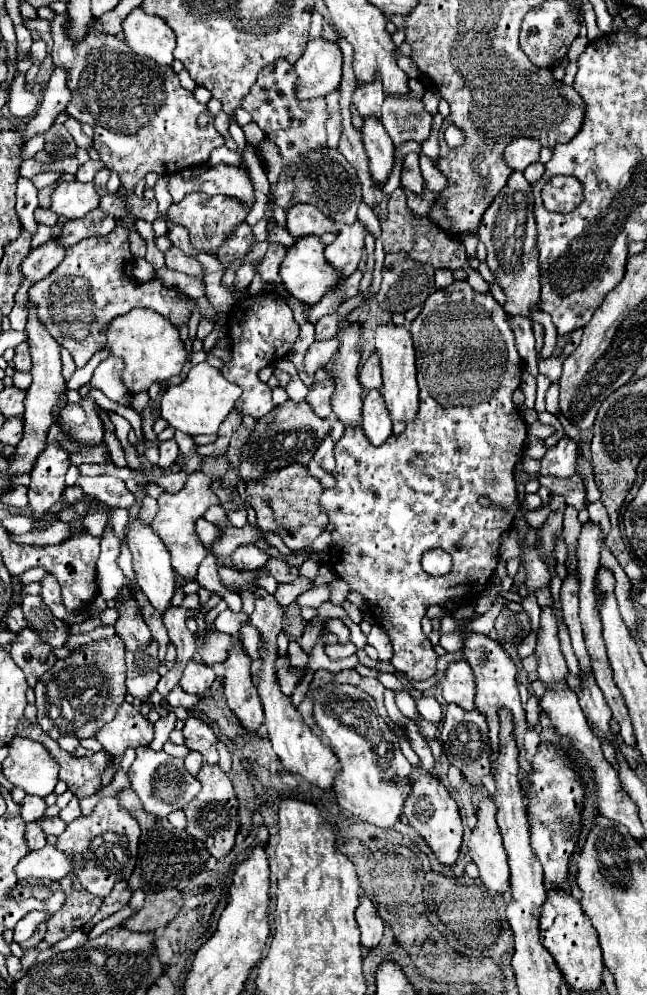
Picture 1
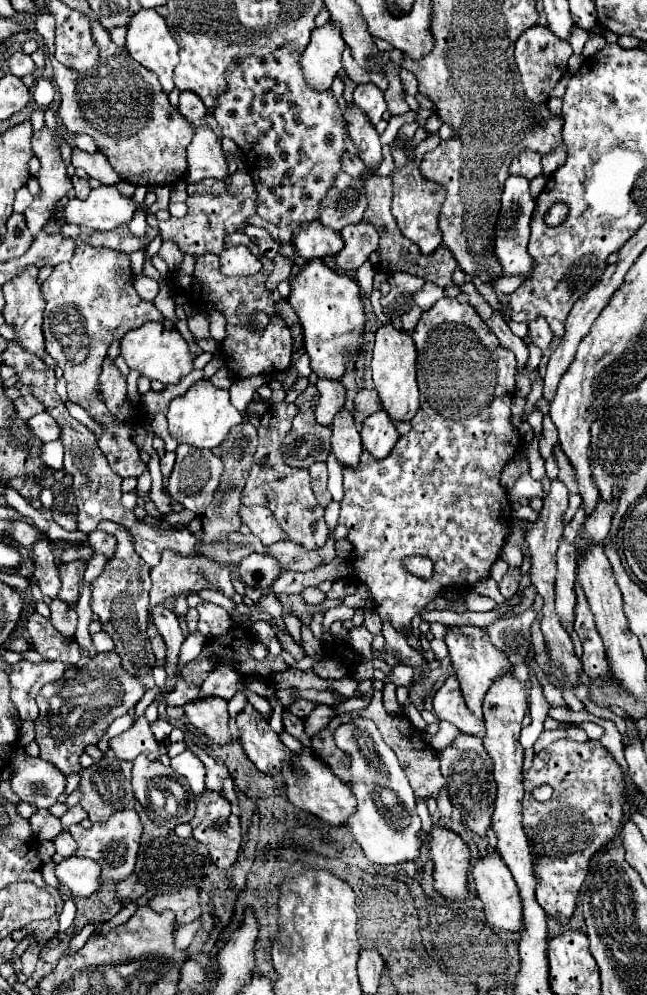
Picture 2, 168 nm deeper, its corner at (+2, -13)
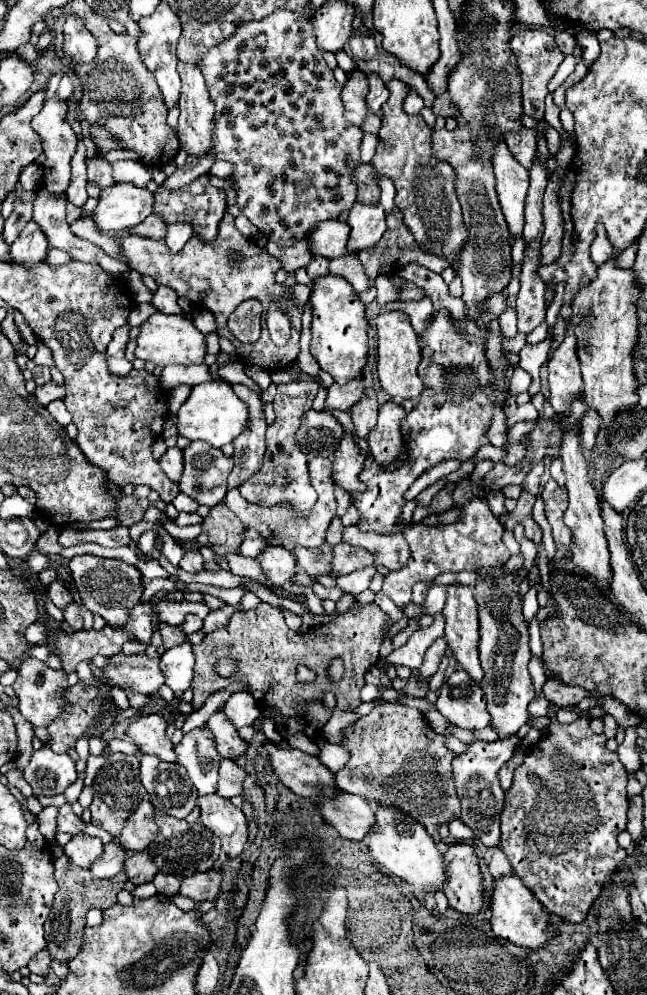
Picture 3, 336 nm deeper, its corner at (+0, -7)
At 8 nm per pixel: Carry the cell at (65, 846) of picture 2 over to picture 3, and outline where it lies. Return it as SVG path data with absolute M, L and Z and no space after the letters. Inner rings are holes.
M85 833L73 835L67 845L63 845L65 855L79 867L87 869L103 851L103 843L97 837L89 837Z

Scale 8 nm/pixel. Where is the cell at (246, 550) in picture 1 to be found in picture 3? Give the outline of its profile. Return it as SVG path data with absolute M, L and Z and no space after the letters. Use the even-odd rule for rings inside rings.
M267 545L257 559L259 559L259 565L261 565L265 577L277 587L283 585L285 581L293 579L293 575L295 575L295 567L297 567L295 555L283 547Z

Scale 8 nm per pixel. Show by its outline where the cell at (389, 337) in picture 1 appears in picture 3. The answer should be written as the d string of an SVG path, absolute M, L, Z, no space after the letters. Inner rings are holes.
M393 311L383 313L375 319L377 323L377 339L379 339L379 353L377 353L377 375L381 381L381 389L395 401L401 403L405 399L419 399L423 393L423 381L417 373L421 363L421 347L419 337L413 331L413 325L405 313Z

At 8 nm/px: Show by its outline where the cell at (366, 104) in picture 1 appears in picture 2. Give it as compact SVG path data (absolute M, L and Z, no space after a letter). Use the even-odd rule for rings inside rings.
M373 83L357 85L357 89L353 93L353 101L369 115L373 125L379 123L381 115L387 111L387 103L383 99L383 91Z

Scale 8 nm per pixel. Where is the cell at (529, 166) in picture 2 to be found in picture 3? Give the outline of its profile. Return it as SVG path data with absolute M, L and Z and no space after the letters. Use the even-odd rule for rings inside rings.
M525 127L519 133L507 133L505 135L505 143L509 145L509 151L513 153L513 157L525 169L531 169L531 165L535 161L535 153L537 153L537 137L535 137L535 131Z

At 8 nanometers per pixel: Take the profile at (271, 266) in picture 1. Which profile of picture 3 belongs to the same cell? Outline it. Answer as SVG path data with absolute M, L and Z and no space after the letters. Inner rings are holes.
M297 241L291 247L285 247L283 253L279 255L279 261L283 263L283 269L287 273L293 273L299 267L307 267L307 263L311 261L311 251L309 251L309 243L307 241Z

